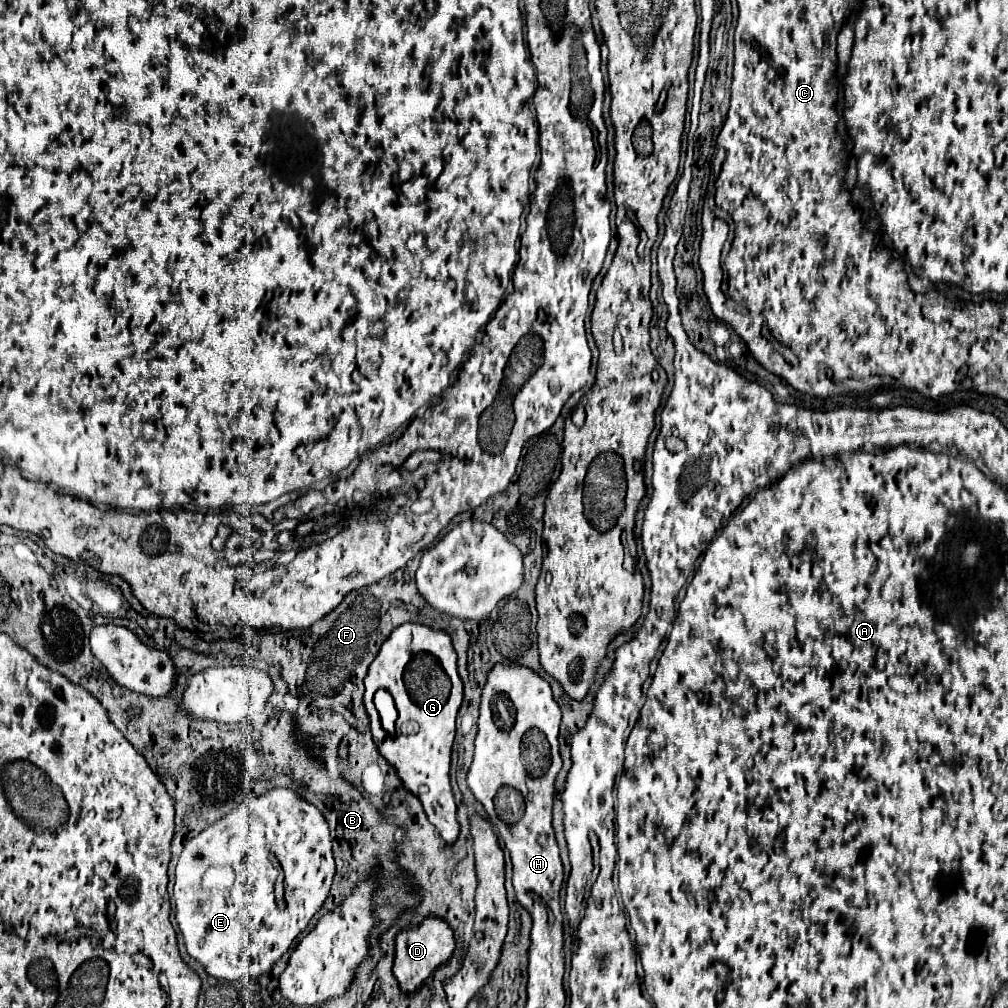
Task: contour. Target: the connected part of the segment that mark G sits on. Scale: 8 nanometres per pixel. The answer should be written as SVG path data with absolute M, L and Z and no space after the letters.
M403 623L391 631L375 661L369 665L363 699L367 713L373 713L373 693L379 687L391 691L399 713L397 735L395 739L387 739L383 727L371 727L373 741L379 753L395 767L405 789L421 801L427 819L435 825L445 843L453 843L459 835L457 805L449 783L455 715L463 699L463 683L455 661L457 655L449 633L435 631L421 623Z

